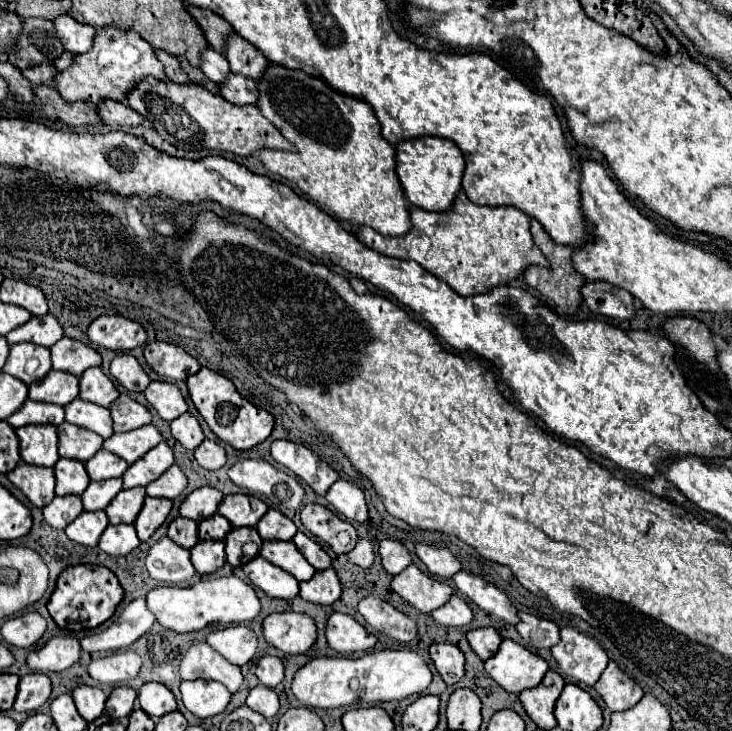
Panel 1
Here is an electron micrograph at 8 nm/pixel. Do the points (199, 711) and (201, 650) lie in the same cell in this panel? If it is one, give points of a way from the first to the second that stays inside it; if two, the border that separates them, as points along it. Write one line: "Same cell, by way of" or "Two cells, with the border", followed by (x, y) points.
Two cells, with the border (182, 680), (204, 679), (207, 681), (218, 681), (219, 683), (225, 685), (225, 687), (232, 694)

